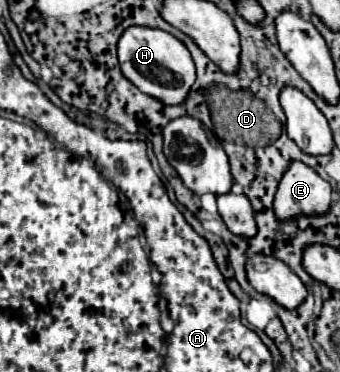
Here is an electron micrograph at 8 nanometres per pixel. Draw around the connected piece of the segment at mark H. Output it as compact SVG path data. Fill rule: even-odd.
M140 25L128 27L118 41L118 61L122 75L132 85L136 85L142 93L160 99L162 103L168 105L182 103L196 79L194 63L186 45L162 29L140 27Z

